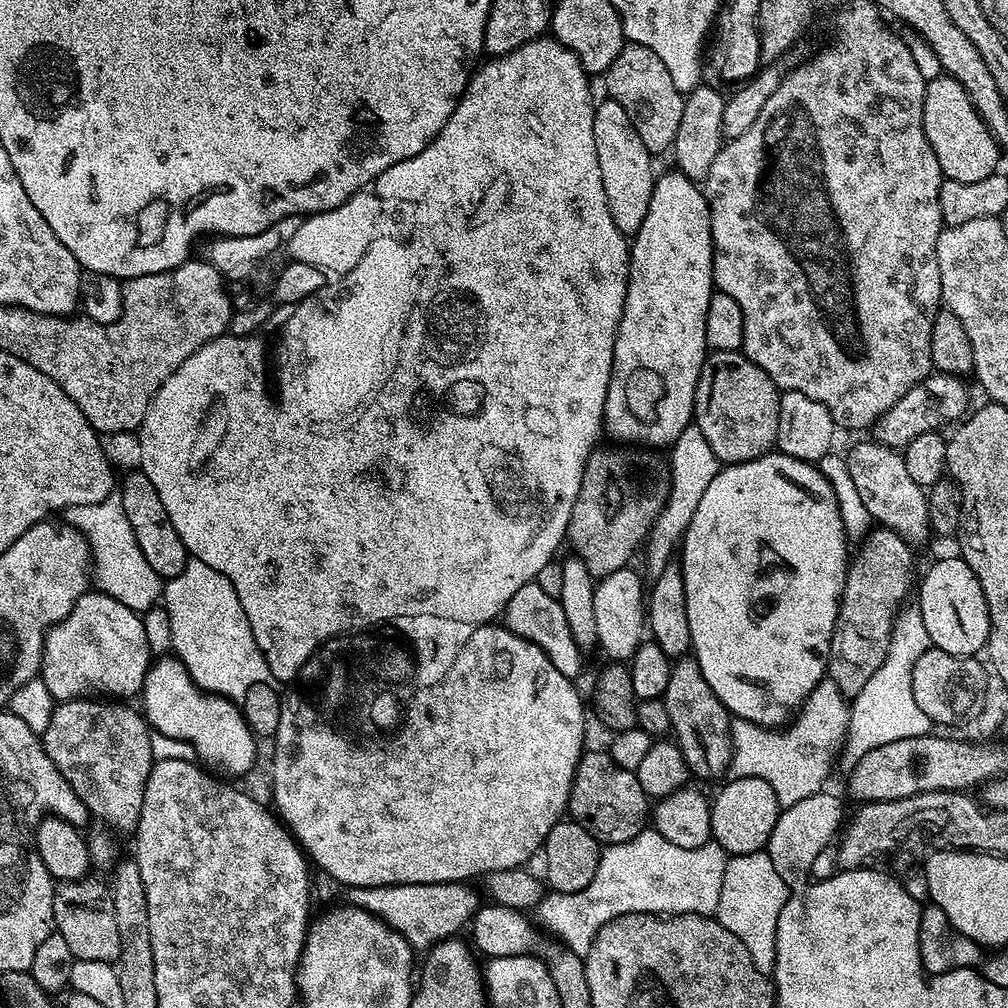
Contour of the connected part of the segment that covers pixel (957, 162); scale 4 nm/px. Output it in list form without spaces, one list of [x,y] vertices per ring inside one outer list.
[[[943,74],[925,83],[922,122],[945,180],[982,182],[995,173],[1002,147],[979,116],[970,94],[955,78]]]

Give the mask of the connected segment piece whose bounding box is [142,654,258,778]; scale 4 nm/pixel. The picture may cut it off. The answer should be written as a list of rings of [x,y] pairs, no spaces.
[[[165,655],[149,667],[144,679],[143,700],[142,715],[149,725],[161,736],[186,742],[205,769],[224,778],[236,778],[232,776],[244,776],[255,766],[258,740],[252,735],[241,705],[226,696],[212,695],[201,689],[175,655]]]

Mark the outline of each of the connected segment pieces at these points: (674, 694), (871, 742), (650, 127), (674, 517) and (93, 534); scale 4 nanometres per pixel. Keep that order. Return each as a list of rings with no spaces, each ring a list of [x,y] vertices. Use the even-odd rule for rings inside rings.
[[[680,658],[673,663],[670,670],[670,682],[666,682],[666,690],[663,697],[666,706],[666,714],[670,714],[670,726],[672,727],[671,735],[674,737],[674,743],[680,748],[685,761],[688,763],[688,771],[693,777],[701,776],[704,780],[716,780],[723,772],[727,773],[732,767],[732,738],[730,735],[730,713],[728,707],[714,694],[714,690],[710,690],[710,682],[706,682],[706,678],[702,678],[702,670],[698,666],[698,662],[694,658]]]
[[[901,607],[896,613],[896,621],[892,624],[890,646],[886,650],[886,658],[878,670],[874,670],[870,682],[862,686],[862,690],[851,697],[848,713],[848,738],[844,742],[844,751],[838,760],[841,773],[852,771],[856,761],[870,750],[878,750],[878,746],[886,746],[886,742],[898,742],[898,738],[918,738],[929,735],[934,725],[922,710],[918,710],[918,702],[914,702],[914,690],[910,686],[910,678],[914,674],[914,662],[926,654],[930,641],[926,634],[926,622],[922,622],[919,607]]]
[[[625,43],[624,49],[614,58],[606,75],[604,84],[608,87],[607,95],[634,122],[634,130],[638,130],[638,138],[642,138],[642,146],[653,154],[666,153],[673,147],[675,134],[681,125],[681,117],[685,93],[674,86],[674,78],[670,78],[670,70],[666,70],[666,62],[641,44]]]
[[[689,426],[678,434],[678,438],[670,445],[670,467],[672,485],[666,498],[666,506],[658,514],[654,526],[648,531],[648,538],[642,548],[644,564],[648,567],[649,577],[655,578],[666,570],[668,563],[674,558],[679,544],[683,541],[684,531],[690,526],[690,518],[694,518],[694,510],[698,510],[698,502],[702,494],[706,494],[706,486],[720,473],[721,463],[716,459],[714,450],[710,450],[710,442],[706,442],[702,430]]]
[[[119,494],[107,496],[97,504],[67,509],[66,520],[88,538],[88,547],[91,548],[94,557],[94,584],[99,591],[122,602],[122,606],[141,614],[157,607],[162,596],[162,577],[150,570],[150,562],[146,562],[146,557],[142,554],[138,538],[134,538],[134,530],[130,530],[130,518],[126,518],[126,510],[122,510],[122,498]]]

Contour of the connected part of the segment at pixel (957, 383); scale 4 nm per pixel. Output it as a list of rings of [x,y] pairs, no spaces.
[[[944,372],[929,375],[924,383],[914,386],[914,390],[902,394],[902,398],[898,398],[898,402],[894,402],[894,406],[890,406],[890,410],[886,410],[886,414],[882,414],[876,419],[874,439],[888,448],[902,450],[910,442],[914,442],[914,438],[918,438],[918,434],[940,432],[943,424],[953,423],[952,425],[955,425],[969,411],[968,388],[964,383],[965,381],[961,377],[947,376]]]

